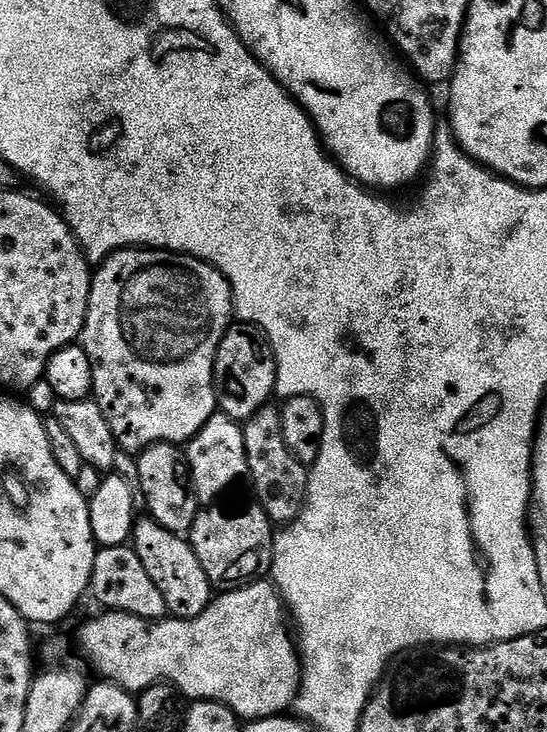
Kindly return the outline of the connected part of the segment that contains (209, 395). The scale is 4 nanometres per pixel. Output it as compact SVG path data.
M139 246L122 248L118 252L113 252L105 260L99 261L92 277L92 289L88 299L88 313L84 323L82 347L90 358L90 366L94 374L92 396L96 405L102 410L106 423L110 425L110 434L114 434L116 447L121 453L139 454L155 444L184 446L196 437L198 430L202 430L202 426L206 426L208 419L218 410L216 388L212 384L216 351L220 345L220 339L226 335L233 320L232 288L228 284L228 279L218 269L206 262L195 260L192 256L181 256L178 252L149 250Z

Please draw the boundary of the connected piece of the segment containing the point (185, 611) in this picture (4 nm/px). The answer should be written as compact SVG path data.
M143 519L135 521L130 546L138 558L142 558L142 566L146 566L146 574L150 574L162 598L166 598L169 613L177 620L198 618L214 595L210 578L206 578L206 570L202 570L202 562L198 562L191 543L181 533L166 530L157 520Z

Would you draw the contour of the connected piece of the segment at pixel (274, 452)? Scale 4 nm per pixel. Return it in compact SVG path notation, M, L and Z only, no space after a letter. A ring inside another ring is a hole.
M262 407L250 419L243 421L247 479L252 480L252 488L256 491L255 503L262 506L264 513L272 519L273 525L287 526L298 518L304 508L309 469L300 464L294 454L290 454L290 446L286 446L286 438L282 438L280 408L272 407Z

